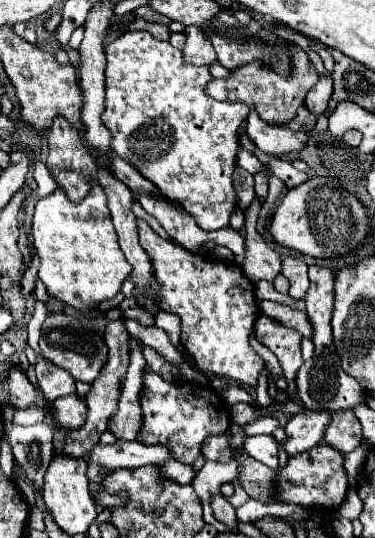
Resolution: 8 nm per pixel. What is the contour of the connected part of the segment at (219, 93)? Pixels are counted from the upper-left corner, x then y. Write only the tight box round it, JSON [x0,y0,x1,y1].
[206,49,318,123]

